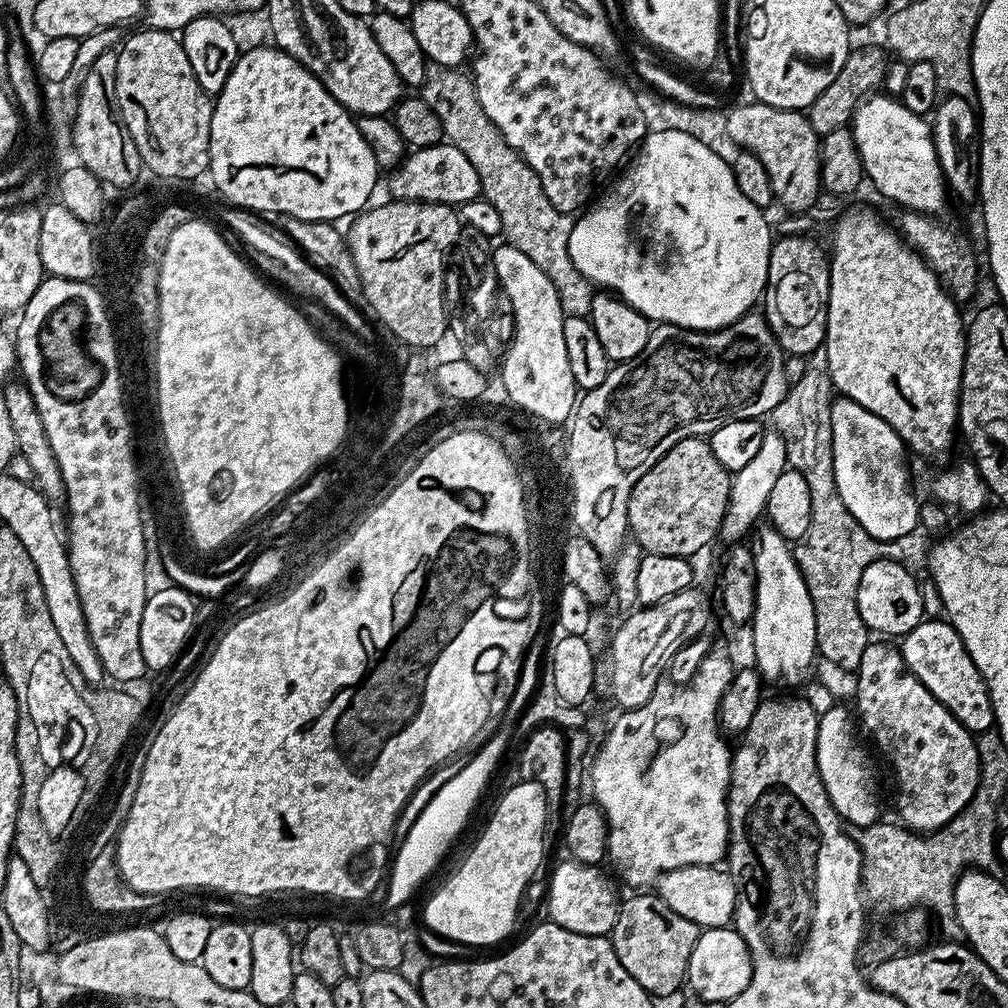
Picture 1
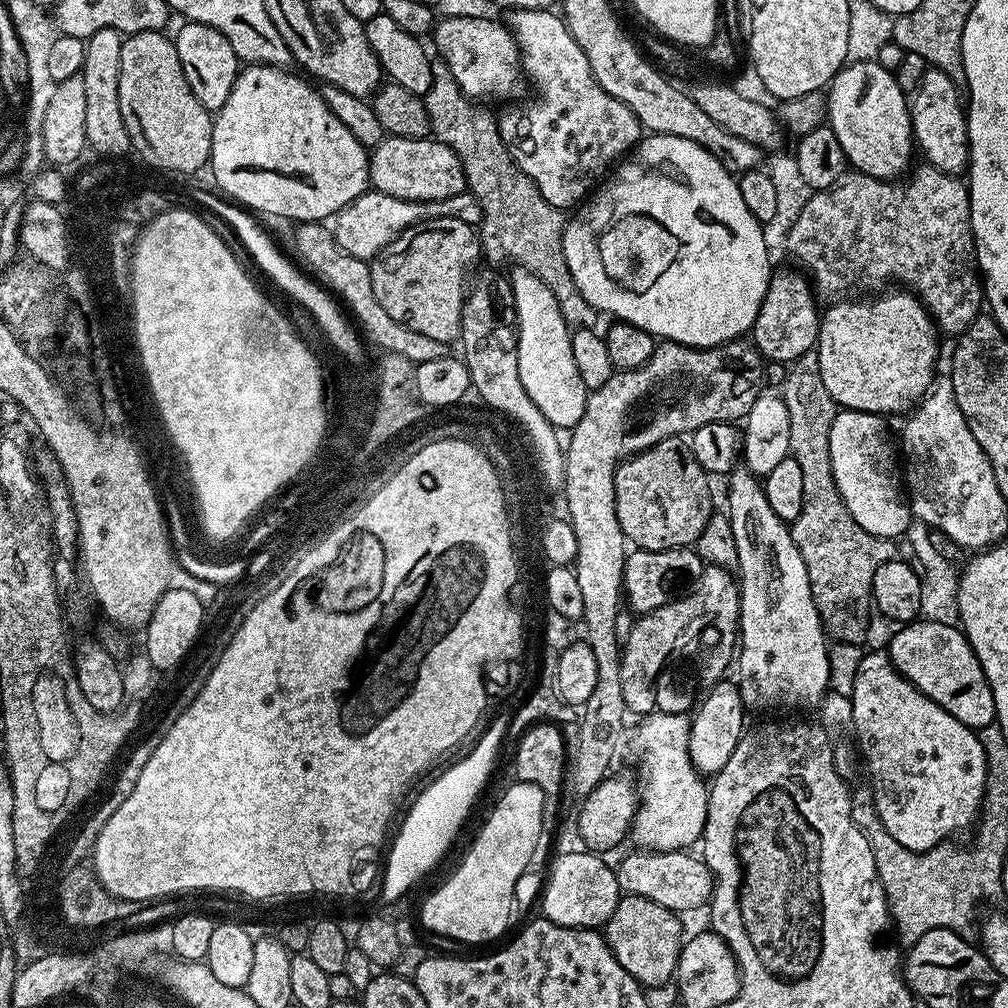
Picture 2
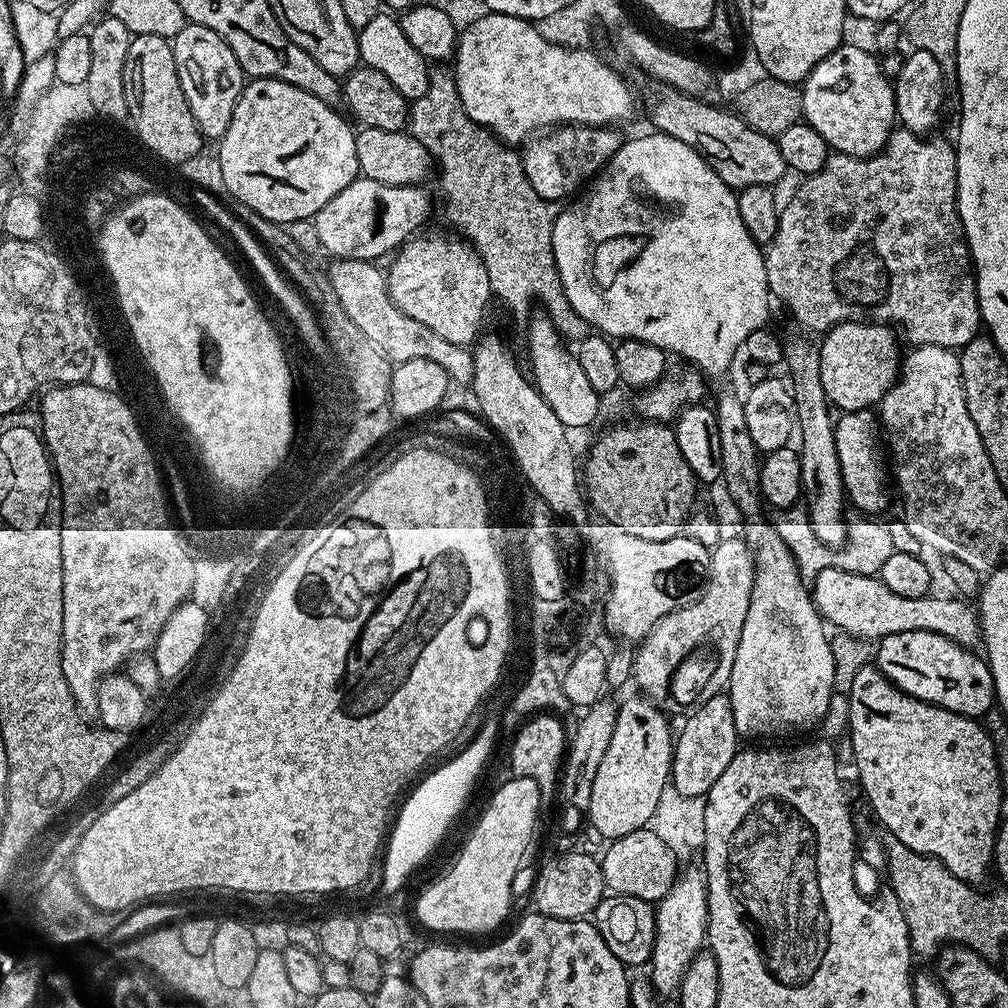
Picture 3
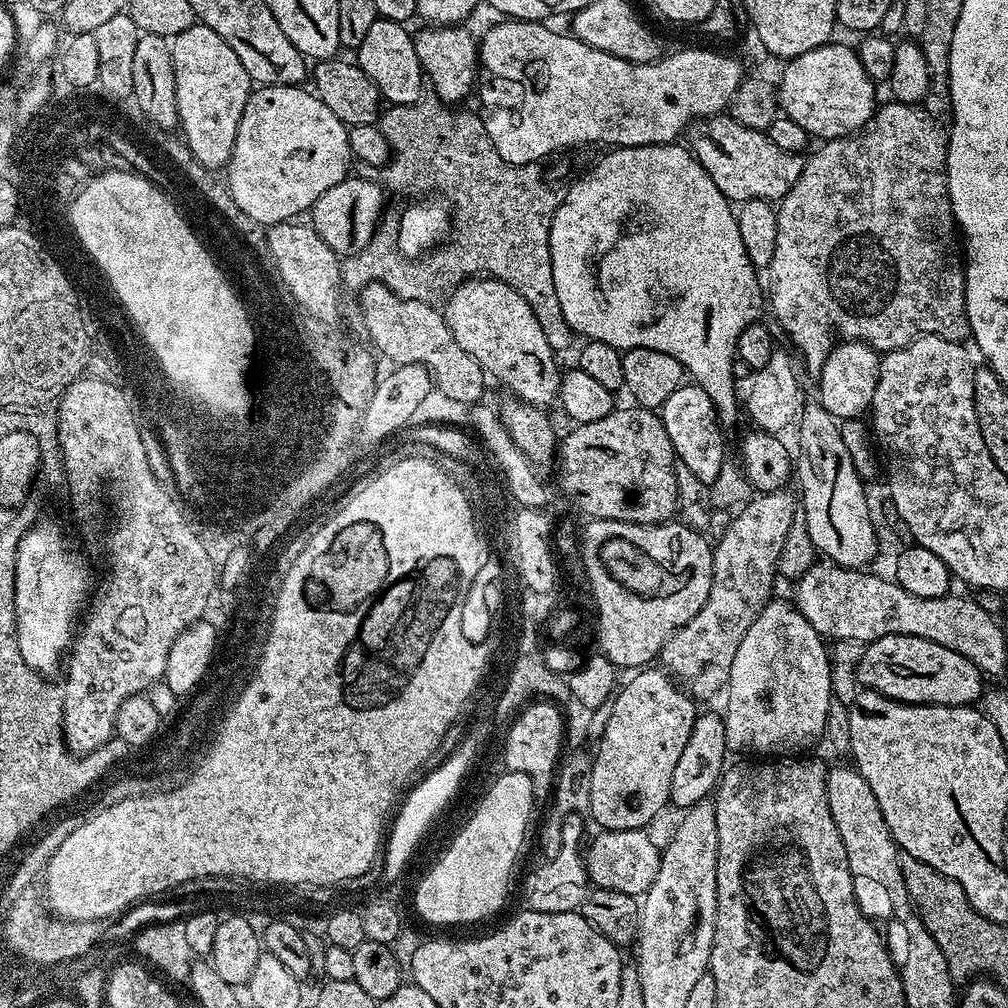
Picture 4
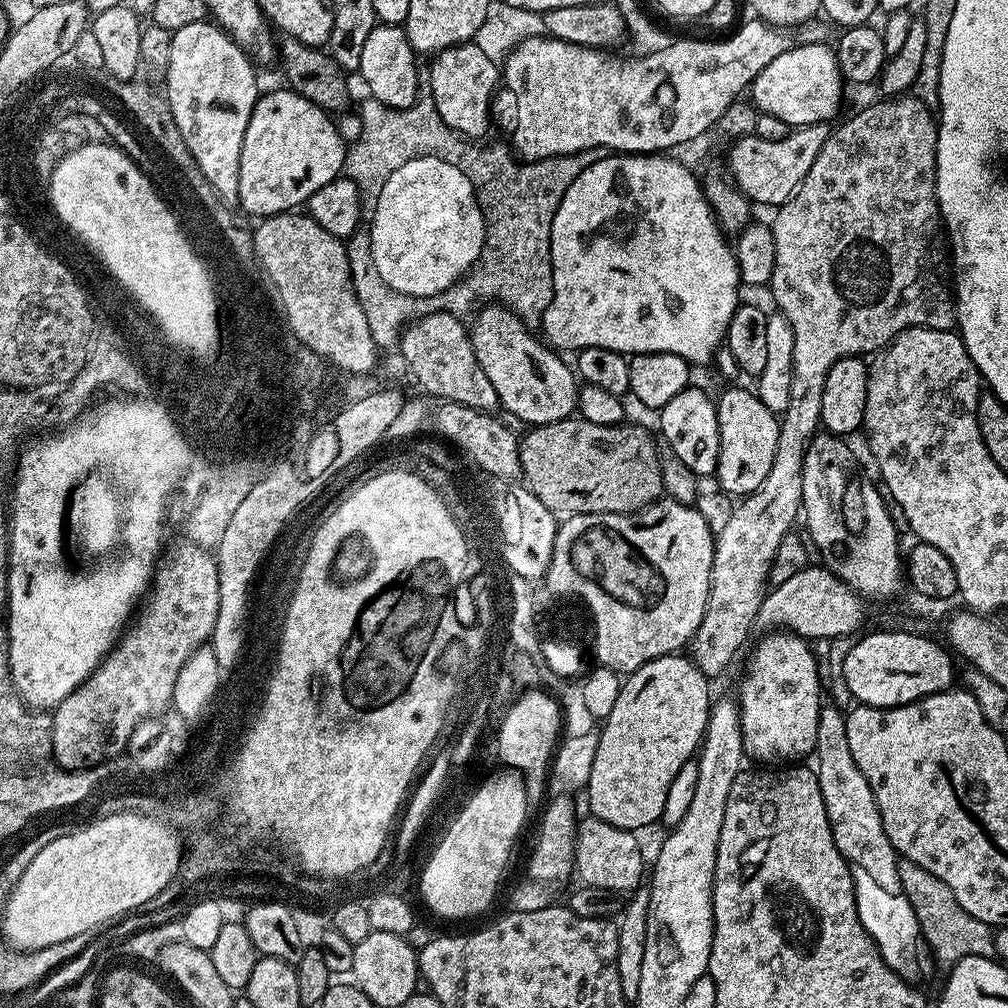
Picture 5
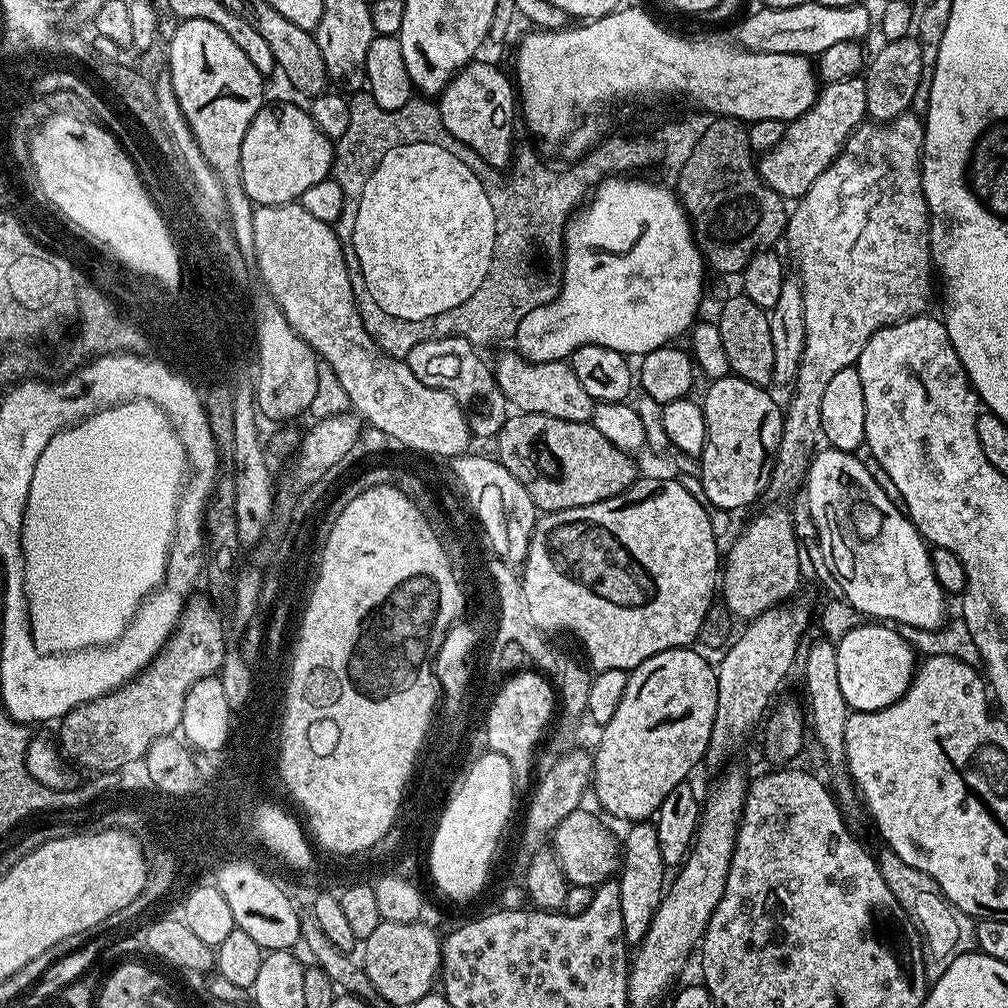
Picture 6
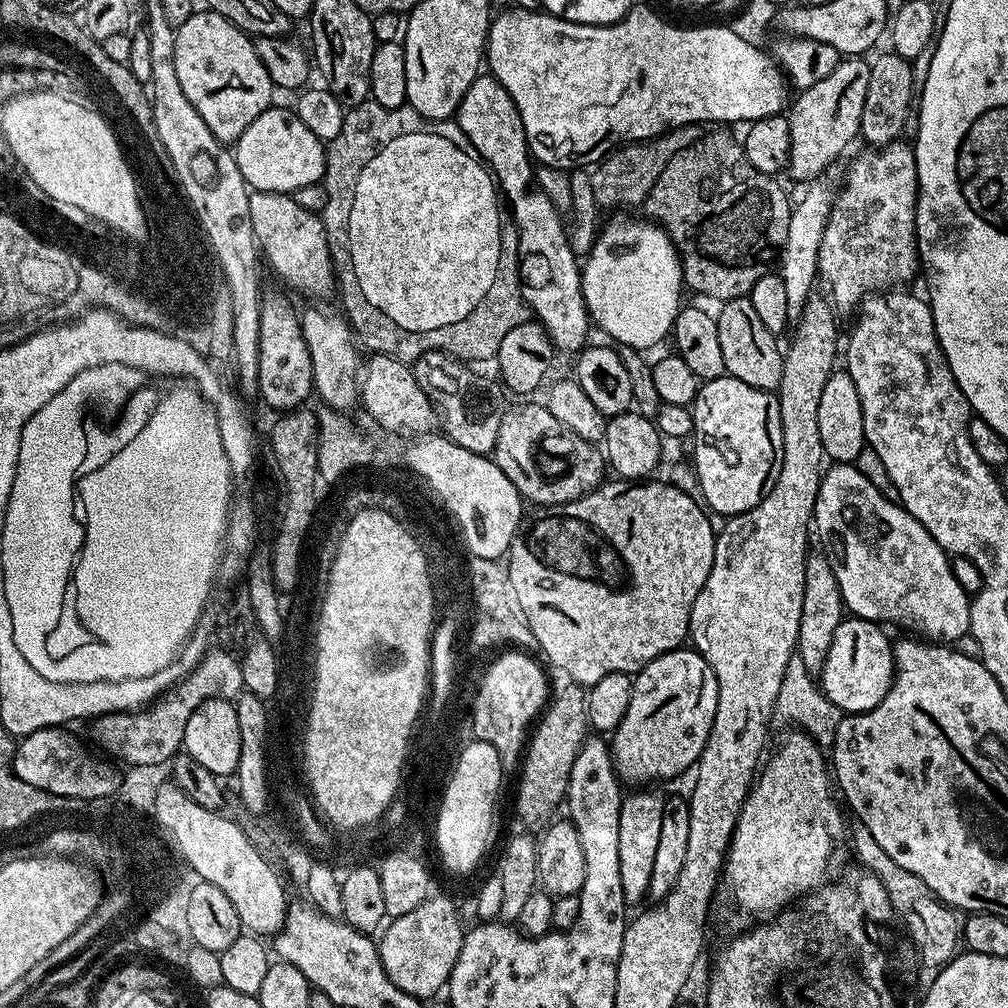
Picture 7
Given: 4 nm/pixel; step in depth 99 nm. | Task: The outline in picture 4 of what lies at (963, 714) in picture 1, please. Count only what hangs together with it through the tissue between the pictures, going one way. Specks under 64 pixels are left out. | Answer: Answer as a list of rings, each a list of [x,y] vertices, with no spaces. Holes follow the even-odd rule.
[[[887,636],[871,641],[857,666],[857,678],[864,688],[872,688],[902,704],[972,706],[986,687],[986,677],[974,662],[954,654],[954,650],[946,650],[946,646],[938,646],[938,642],[917,636]]]

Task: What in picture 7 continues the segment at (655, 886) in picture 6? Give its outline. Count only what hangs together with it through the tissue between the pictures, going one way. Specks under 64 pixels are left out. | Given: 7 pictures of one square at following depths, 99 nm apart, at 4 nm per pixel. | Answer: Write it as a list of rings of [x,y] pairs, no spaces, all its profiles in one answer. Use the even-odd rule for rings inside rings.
[[[632,790],[620,802],[618,814],[618,874],[622,874],[622,894],[629,905],[636,904],[648,896],[650,874],[654,874],[654,854],[658,851],[658,837],[662,835],[662,810],[665,797],[652,790]]]

